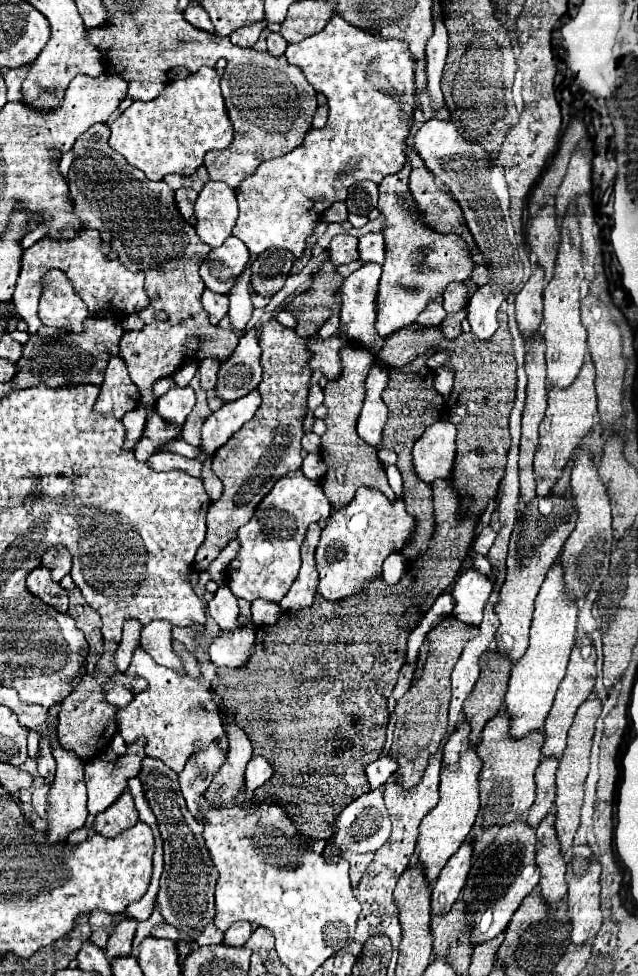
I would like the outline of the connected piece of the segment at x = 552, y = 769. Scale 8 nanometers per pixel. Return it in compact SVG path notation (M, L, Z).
M555 756L551 758L543 758L537 772L535 772L535 784L537 784L537 792L535 792L535 802L527 814L527 824L531 828L537 828L539 822L549 814L553 800L555 800L555 772L557 772L559 760Z

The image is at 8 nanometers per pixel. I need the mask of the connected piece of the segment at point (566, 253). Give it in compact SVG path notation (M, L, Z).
M575 206L561 220L561 244L555 264L555 276L549 280L543 290L543 340L545 340L545 360L547 360L547 384L549 388L567 388L577 378L583 362L585 362L585 328L581 326L579 316L579 286L583 282L583 266L581 266L581 236Z

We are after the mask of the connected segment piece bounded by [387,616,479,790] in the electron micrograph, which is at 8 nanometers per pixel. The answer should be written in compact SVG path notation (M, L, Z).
M453 616L443 618L431 632L429 632L429 656L423 668L421 678L415 686L411 686L405 696L395 706L395 732L393 744L389 750L389 758L397 760L397 770L393 778L399 782L403 790L411 790L421 782L421 776L427 768L427 760L431 754L437 752L439 742L447 732L447 704L451 698L451 672L463 652L463 646L475 638L477 626L467 626Z

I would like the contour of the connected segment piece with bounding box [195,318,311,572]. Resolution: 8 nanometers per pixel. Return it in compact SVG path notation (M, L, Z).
M275 318L267 320L259 328L259 342L263 348L263 380L259 384L263 402L255 416L213 454L213 472L223 482L223 494L207 510L207 538L195 556L197 572L207 570L219 552L235 538L237 528L249 522L255 506L273 488L273 484L289 472L299 470L303 462L303 408L307 404L309 386L309 370L305 368L305 362L311 358L311 352L305 348L305 340L299 338L293 328L281 326Z

